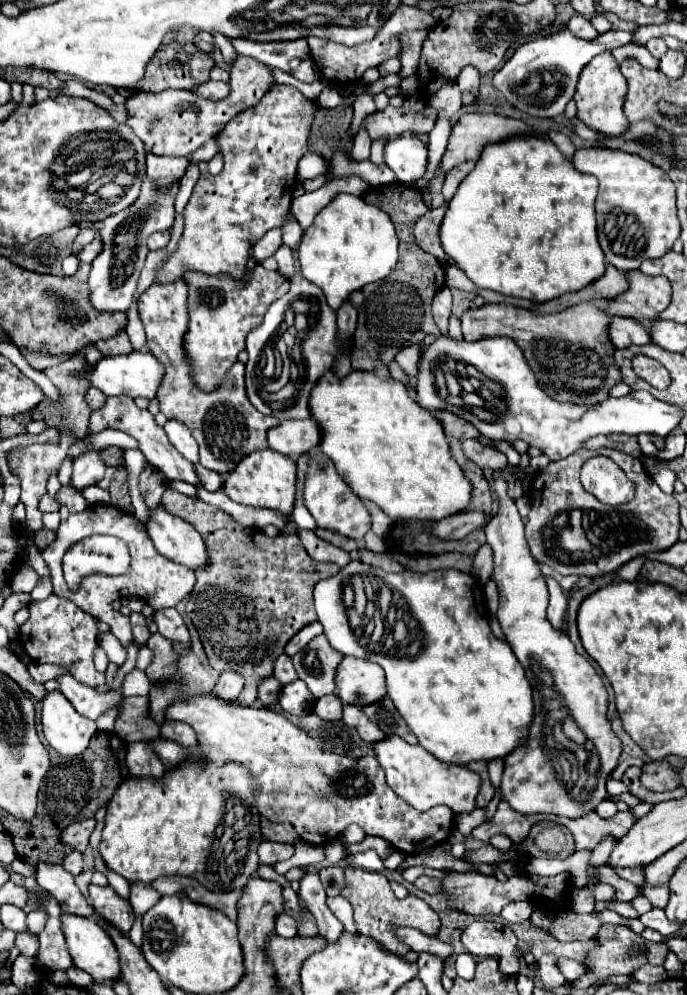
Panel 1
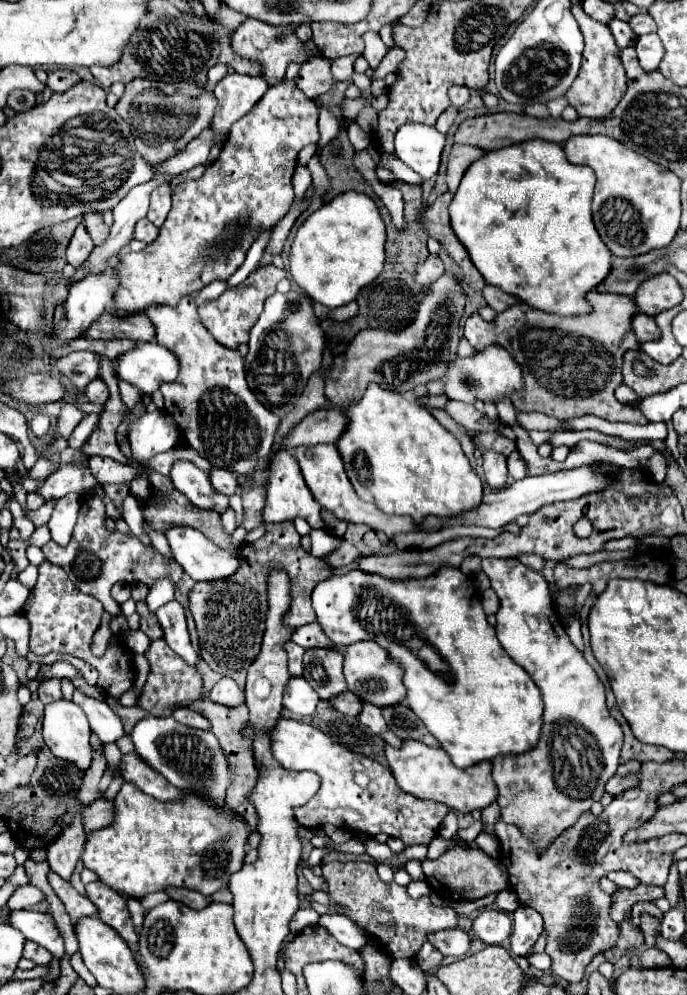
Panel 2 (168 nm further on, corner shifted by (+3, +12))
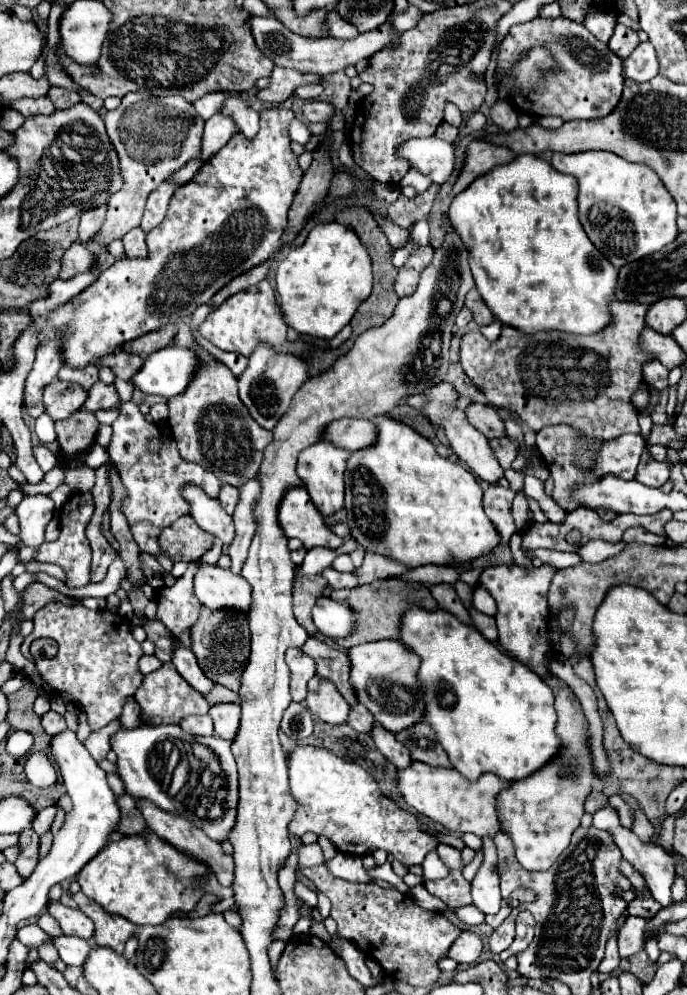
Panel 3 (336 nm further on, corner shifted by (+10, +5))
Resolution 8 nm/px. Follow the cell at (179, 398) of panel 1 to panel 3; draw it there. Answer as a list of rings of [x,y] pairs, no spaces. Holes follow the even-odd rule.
[[[180,323],[172,345],[190,347],[198,357],[196,373],[186,391],[166,401],[170,409],[168,425],[172,429],[172,439],[176,441],[178,451],[186,461],[206,467],[206,471],[218,475],[222,483],[242,487],[248,479],[258,475],[264,449],[272,441],[272,431],[266,431],[254,423],[254,417],[246,411],[244,403],[238,397],[234,373],[196,341],[188,323]]]

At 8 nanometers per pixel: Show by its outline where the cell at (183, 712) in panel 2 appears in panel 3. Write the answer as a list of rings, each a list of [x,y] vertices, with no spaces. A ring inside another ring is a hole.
[[[190,715],[180,721],[180,727],[182,727],[182,731],[186,731],[190,735],[212,735],[214,733],[212,719],[208,715],[202,715],[202,717]]]

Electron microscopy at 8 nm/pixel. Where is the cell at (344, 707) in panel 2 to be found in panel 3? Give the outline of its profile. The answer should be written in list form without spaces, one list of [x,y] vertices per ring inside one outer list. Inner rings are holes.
[[[356,703],[352,709],[350,709],[350,715],[348,715],[348,721],[346,721],[352,729],[360,731],[360,733],[370,733],[372,725],[374,725],[374,717],[372,713],[362,705],[362,703]]]

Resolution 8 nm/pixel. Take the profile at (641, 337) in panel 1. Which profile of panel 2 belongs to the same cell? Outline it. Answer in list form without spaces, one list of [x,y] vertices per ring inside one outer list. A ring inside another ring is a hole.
[[[637,314],[633,318],[633,332],[637,334],[637,338],[641,342],[649,342],[649,340],[659,340],[661,338],[661,330],[657,328],[655,320],[647,314]]]

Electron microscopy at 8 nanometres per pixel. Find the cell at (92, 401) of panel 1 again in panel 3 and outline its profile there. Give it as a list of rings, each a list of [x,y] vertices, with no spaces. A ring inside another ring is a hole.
[[[102,381],[94,383],[88,391],[88,399],[84,403],[84,409],[94,413],[98,409],[112,409],[112,407],[118,407],[120,403],[120,397],[114,389],[114,385],[104,385]]]

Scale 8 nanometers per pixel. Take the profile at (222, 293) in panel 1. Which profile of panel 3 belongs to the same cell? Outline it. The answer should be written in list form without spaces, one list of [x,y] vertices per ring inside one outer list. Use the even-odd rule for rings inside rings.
[[[264,279],[258,285],[240,291],[226,299],[220,307],[216,307],[200,325],[198,333],[208,339],[212,345],[224,351],[234,351],[244,357],[252,353],[256,343],[268,343],[268,345],[282,345],[286,341],[286,323],[282,321],[280,313],[276,311],[276,299],[272,285]]]

